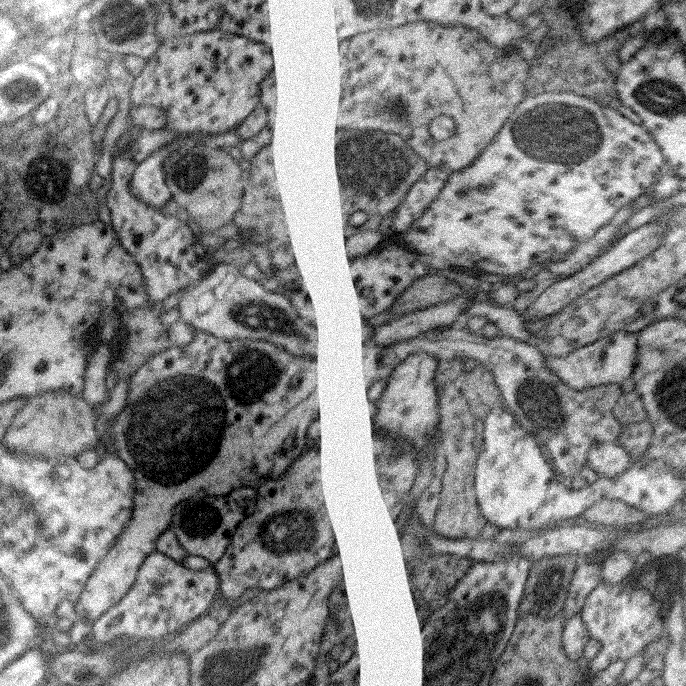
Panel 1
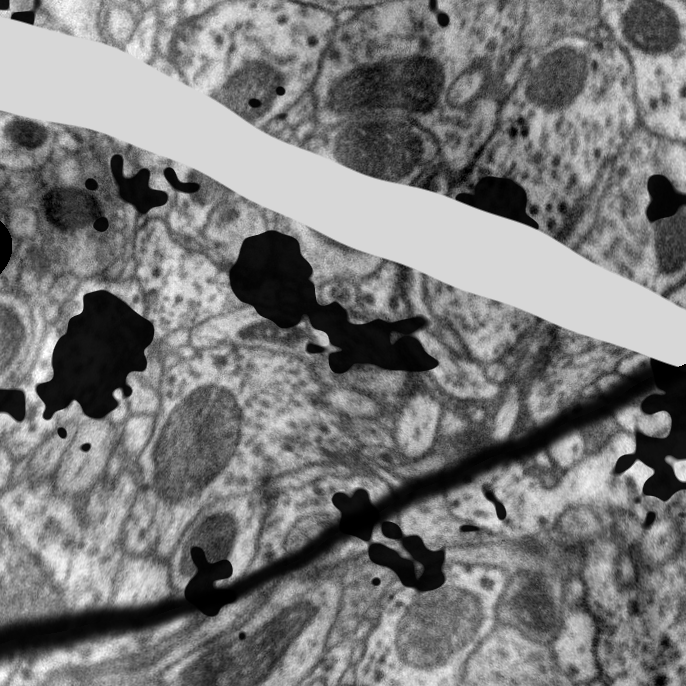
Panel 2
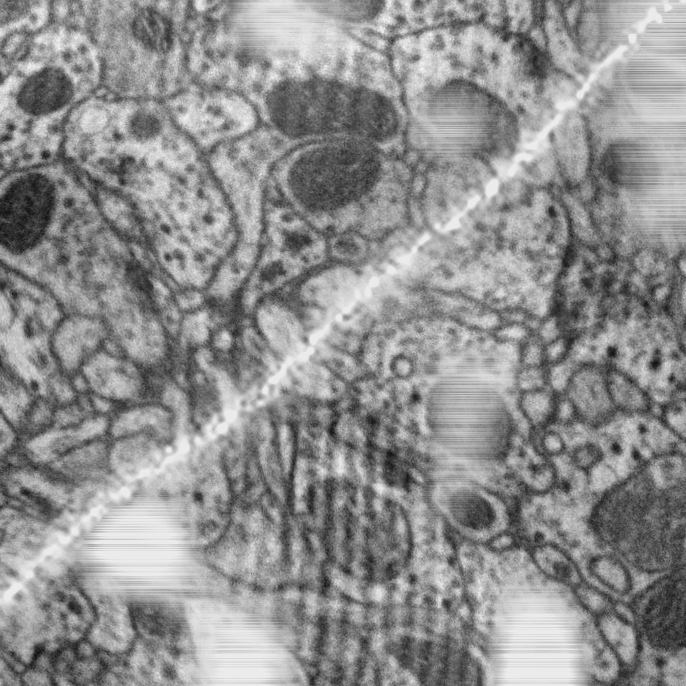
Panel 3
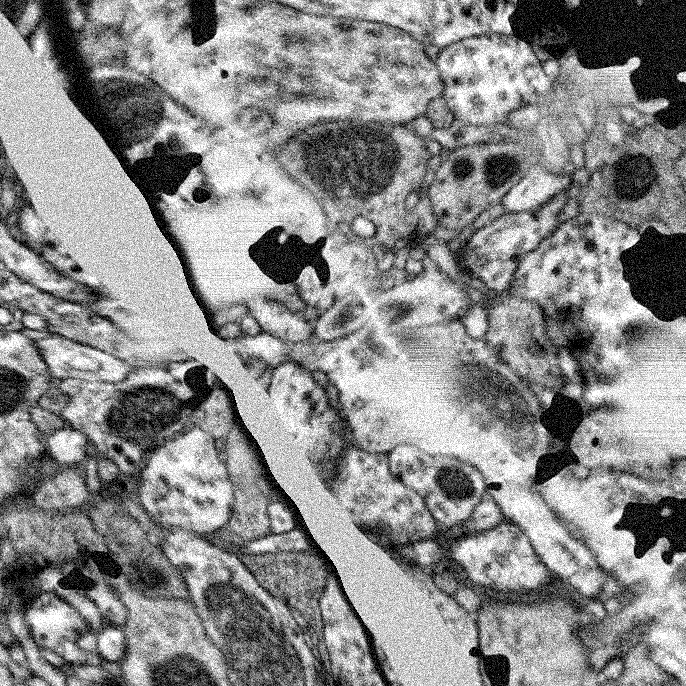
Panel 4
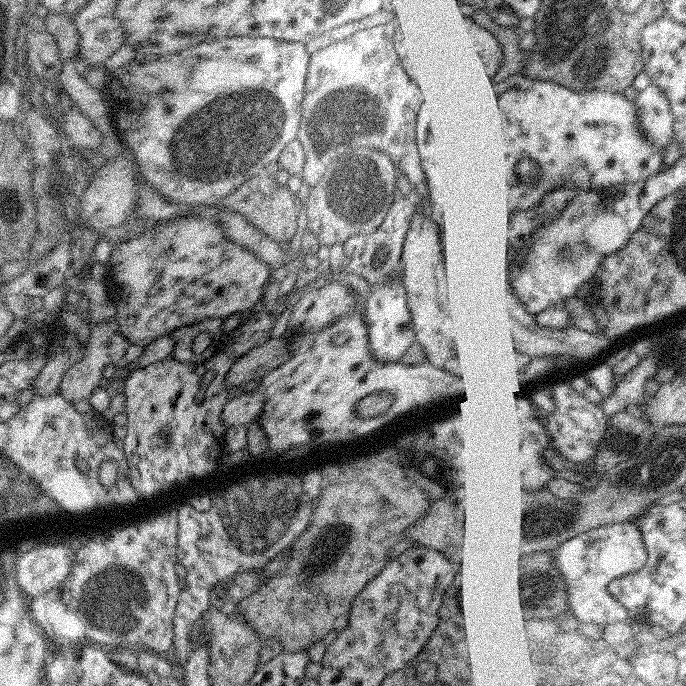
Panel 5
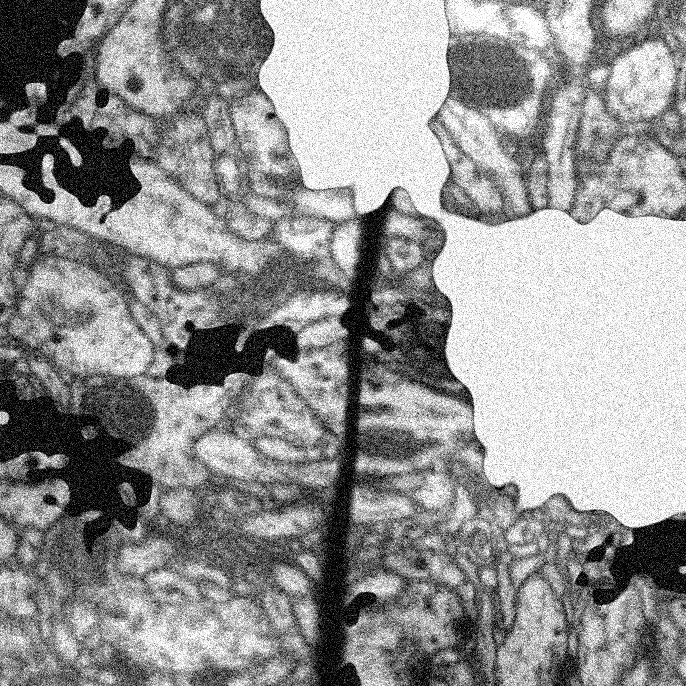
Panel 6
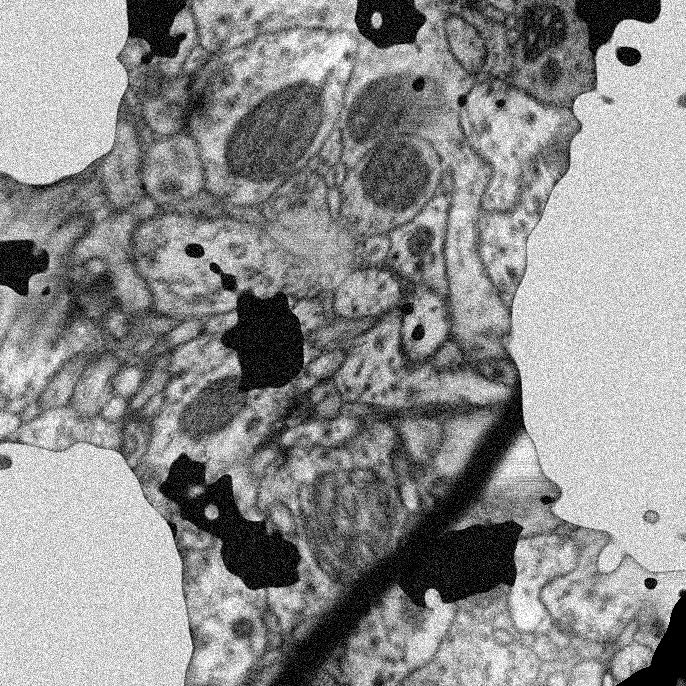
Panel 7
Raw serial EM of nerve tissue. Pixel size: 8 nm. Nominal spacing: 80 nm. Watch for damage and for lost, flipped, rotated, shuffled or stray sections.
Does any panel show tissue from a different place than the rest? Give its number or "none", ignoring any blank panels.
6

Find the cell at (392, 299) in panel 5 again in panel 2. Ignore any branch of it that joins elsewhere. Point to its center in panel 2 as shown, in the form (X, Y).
(418, 430)

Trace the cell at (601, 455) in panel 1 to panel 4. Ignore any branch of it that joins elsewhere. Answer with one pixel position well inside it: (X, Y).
(67, 447)

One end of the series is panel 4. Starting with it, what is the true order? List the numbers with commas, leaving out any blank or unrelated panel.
4, 1, 2, 3, 7, 5

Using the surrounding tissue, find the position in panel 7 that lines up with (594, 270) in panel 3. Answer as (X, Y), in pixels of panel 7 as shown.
(91, 272)

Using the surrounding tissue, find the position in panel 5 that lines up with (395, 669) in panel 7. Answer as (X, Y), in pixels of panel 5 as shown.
(372, 678)

